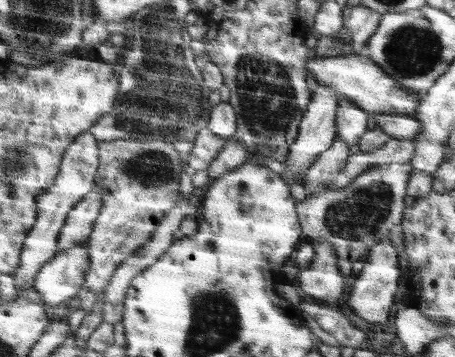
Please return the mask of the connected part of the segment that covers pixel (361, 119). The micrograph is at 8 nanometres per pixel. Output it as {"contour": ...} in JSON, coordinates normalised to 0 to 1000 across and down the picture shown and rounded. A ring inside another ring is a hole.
{"contour":[[[752,275],[738,311],[738,378],[763,412],[778,412],[809,367],[809,322],[796,303]]]}

